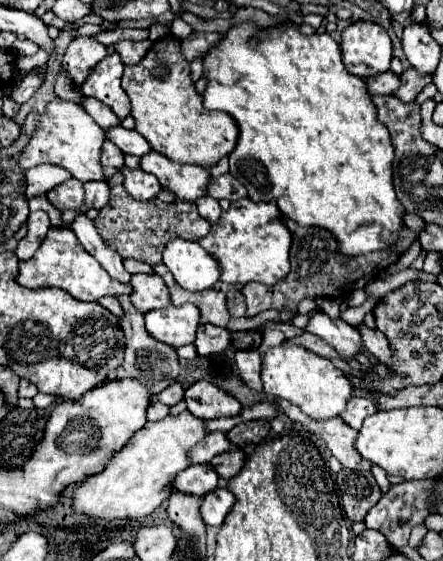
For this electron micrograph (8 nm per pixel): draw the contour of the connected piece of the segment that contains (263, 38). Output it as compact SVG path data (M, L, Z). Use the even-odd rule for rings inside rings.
M282 21L278 25L270 25L270 27L258 27L254 23L236 23L224 33L222 43L218 43L218 47L214 47L214 51L208 51L202 57L202 63L204 63L202 77L208 79L208 87L206 87L204 95L202 95L204 107L206 109L222 109L236 121L236 125L238 125L238 143L234 147L234 151L228 155L230 173L248 189L248 197L252 201L270 201L270 199L274 199L280 213L294 219L298 225L302 225L302 227L316 225L316 227L324 227L328 231L332 231L336 235L344 255L362 255L362 253L370 253L370 251L380 251L380 249L390 247L398 239L398 231L402 227L404 207L398 203L394 187L392 187L394 147L390 143L390 133L376 119L376 107L372 103L372 97L366 91L364 79L360 79L356 75L350 75L346 71L346 67L342 65L342 57L340 57L340 45L328 33L302 35L288 21ZM252 39L258 39L256 47L250 45Z

